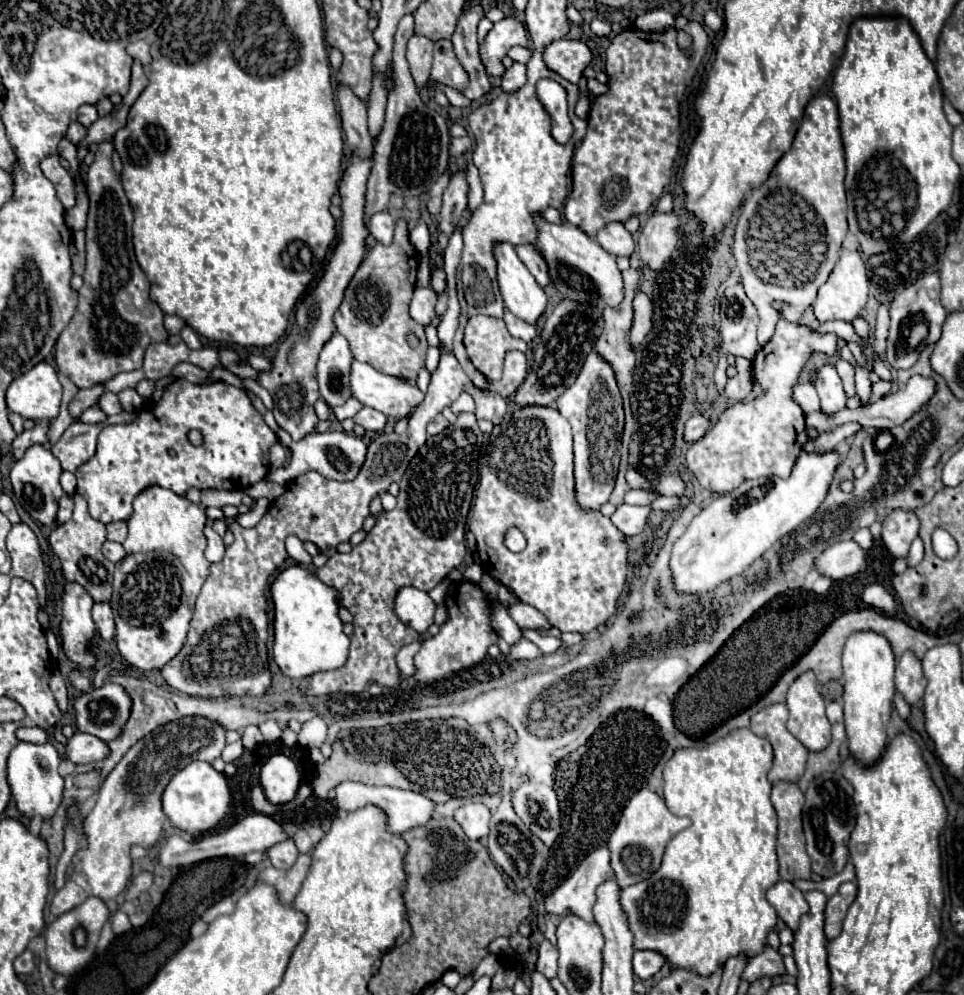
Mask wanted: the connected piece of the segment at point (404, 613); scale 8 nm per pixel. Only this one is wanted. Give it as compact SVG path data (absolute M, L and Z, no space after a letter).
M404 587L398 591L394 611L404 625L416 629L420 635L434 623L434 609L436 605L424 591L414 587Z

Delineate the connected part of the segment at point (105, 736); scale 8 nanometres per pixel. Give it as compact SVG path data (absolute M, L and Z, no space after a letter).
M106 681L100 689L80 695L74 701L74 711L78 731L110 743L122 735L130 719L132 699L122 685Z

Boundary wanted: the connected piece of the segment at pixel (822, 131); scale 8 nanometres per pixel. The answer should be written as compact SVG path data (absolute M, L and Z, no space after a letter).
M816 95L806 105L790 151L776 161L768 179L752 189L736 223L734 257L744 291L760 315L760 345L774 335L774 325L780 317L770 303L776 299L786 301L788 307L782 315L798 321L804 309L814 303L818 287L838 261L838 251L848 231L844 175L846 159L838 107L828 95Z

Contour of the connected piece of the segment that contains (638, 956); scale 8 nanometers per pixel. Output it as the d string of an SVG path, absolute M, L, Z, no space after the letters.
M636 951L634 953L634 973L640 979L652 979L664 967L666 959L658 951Z

